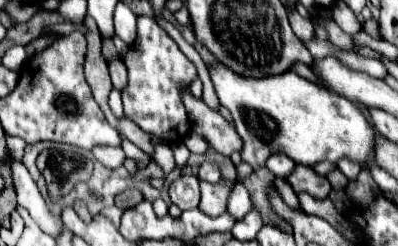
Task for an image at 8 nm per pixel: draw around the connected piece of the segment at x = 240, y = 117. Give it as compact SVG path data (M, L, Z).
M217 65L211 71L211 79L219 103L229 109L235 127L243 137L245 145L241 159L255 171L265 165L271 153L287 153L299 165L315 165L321 161L337 163L341 159L349 159L363 169L373 169L377 165L375 141L379 131L365 119L363 111L345 97L327 93L321 85L303 79L293 71L251 79L233 73L225 65Z

